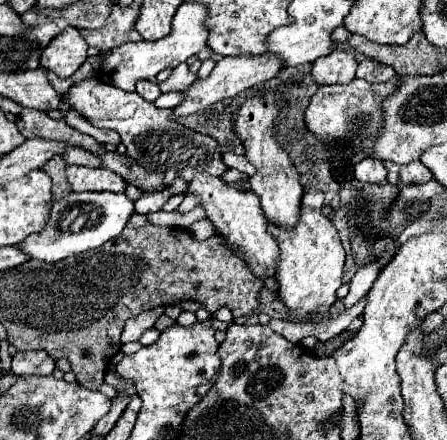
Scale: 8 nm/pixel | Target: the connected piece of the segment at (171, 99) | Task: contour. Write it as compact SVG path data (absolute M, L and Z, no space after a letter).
M168 92L168 94L162 94L154 104L158 108L174 108L182 100L182 96L184 96L184 92Z

